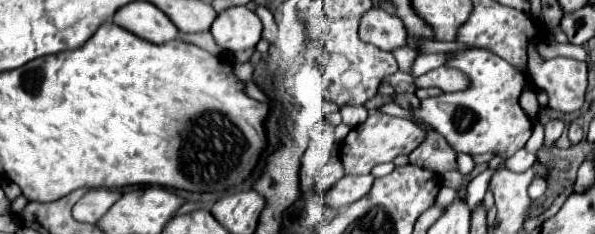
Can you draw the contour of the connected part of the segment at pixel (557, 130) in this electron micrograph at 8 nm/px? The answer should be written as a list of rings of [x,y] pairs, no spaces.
[[[549,121],[547,125],[545,125],[545,147],[549,149],[549,147],[553,147],[555,145],[555,141],[561,137],[561,133],[563,133],[563,129],[565,129],[565,125],[563,125],[563,121]]]

